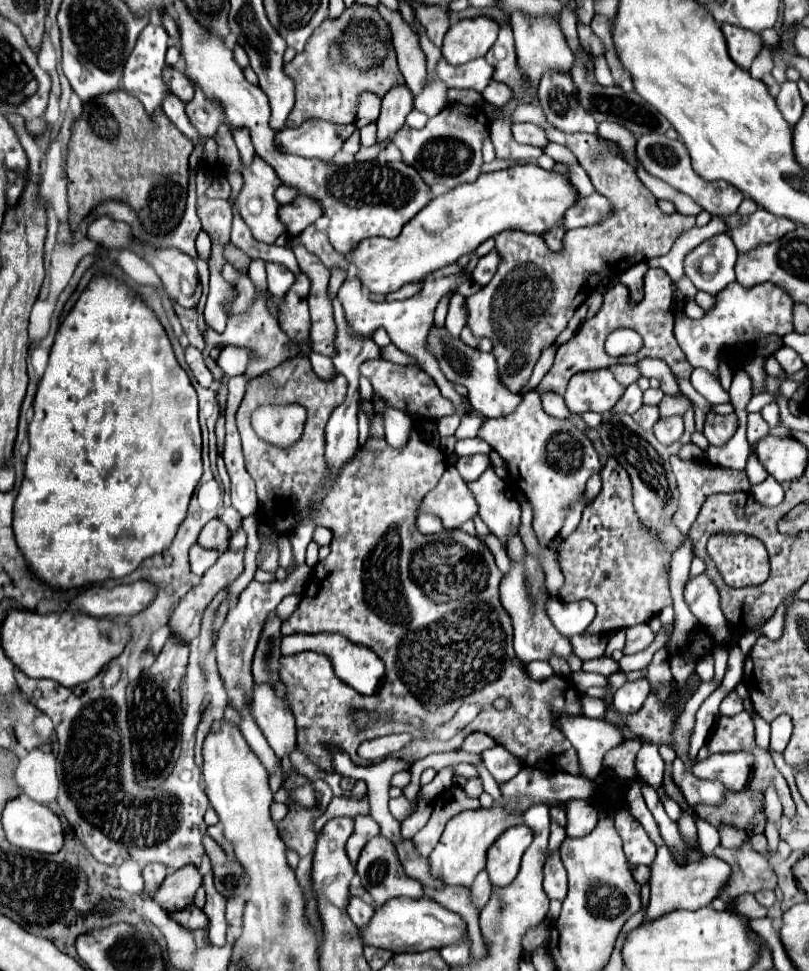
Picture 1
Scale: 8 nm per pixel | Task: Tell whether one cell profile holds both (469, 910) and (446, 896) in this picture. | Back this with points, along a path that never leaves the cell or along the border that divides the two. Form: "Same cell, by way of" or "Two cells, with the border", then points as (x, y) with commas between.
Same cell, by way of (457, 904)

